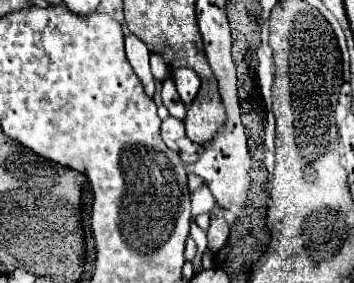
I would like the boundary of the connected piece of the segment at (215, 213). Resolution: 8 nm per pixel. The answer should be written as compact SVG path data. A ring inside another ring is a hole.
M215 207L211 211L211 227L207 231L207 237L209 237L209 251L219 251L229 237L229 225L223 219L221 207Z

